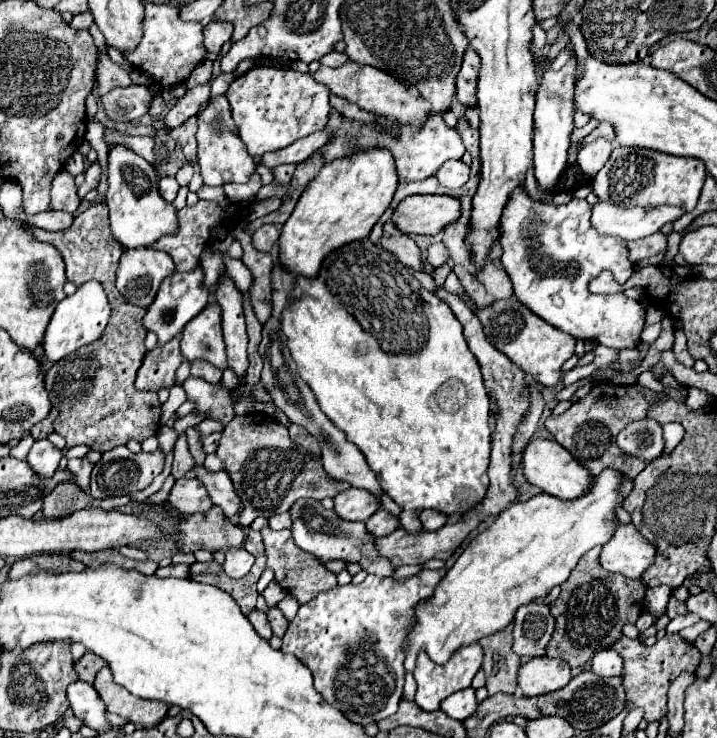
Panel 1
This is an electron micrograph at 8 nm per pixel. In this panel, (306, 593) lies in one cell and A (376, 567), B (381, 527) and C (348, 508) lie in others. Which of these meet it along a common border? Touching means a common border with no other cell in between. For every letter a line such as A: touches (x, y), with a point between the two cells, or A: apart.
A: touches (303, 549)
B: apart
C: apart

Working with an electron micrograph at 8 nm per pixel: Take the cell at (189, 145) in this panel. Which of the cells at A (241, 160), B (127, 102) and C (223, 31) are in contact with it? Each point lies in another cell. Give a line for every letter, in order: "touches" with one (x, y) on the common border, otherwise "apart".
A: touches (195, 138)
B: apart
C: apart

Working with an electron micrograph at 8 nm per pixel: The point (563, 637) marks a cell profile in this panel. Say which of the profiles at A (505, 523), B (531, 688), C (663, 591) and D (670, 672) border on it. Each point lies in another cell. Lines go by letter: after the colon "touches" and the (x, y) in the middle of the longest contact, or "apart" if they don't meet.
A: touches (577, 563)
B: touches (559, 658)
C: touches (644, 598)
D: touches (616, 641)

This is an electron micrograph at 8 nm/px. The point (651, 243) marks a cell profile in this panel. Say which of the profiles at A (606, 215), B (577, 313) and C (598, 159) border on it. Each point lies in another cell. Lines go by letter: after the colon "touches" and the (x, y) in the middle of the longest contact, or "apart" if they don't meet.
A: touches (643, 237)
B: touches (628, 254)
C: apart

